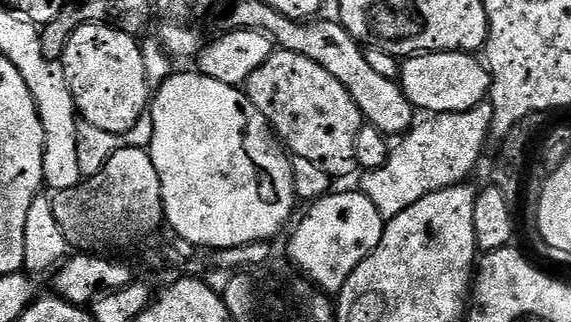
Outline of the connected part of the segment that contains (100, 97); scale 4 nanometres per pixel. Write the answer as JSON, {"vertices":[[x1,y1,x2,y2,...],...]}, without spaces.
{"vertices":[[109,22,80,24,65,41,65,53,59,57,59,63,71,86,80,119,84,123,86,120,93,127,90,129,101,134,124,137,126,132,130,132,136,126,139,118,146,115,151,104,151,85,145,59,141,53,141,44,136,35]]}

